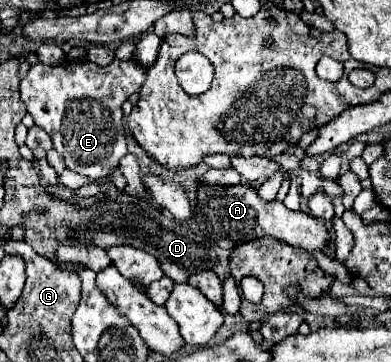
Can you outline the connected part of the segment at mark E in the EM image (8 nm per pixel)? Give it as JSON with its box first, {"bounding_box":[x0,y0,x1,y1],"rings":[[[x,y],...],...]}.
{"bounding_box":[21,57,147,191],"rings":[[[115,57],[105,67],[99,67],[87,59],[85,61],[63,61],[61,65],[53,65],[53,67],[37,63],[29,69],[27,77],[21,81],[21,101],[27,105],[27,111],[35,119],[35,125],[39,125],[41,129],[49,133],[49,137],[53,139],[53,149],[63,155],[67,169],[85,175],[89,181],[109,177],[117,185],[117,189],[123,191],[127,181],[123,173],[119,171],[119,159],[127,155],[127,141],[125,141],[125,131],[121,125],[123,123],[121,105],[133,93],[141,91],[145,77],[147,77],[147,67],[143,67],[135,57],[129,57],[129,59]]]}

